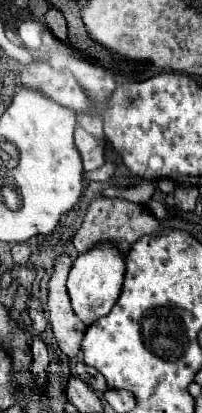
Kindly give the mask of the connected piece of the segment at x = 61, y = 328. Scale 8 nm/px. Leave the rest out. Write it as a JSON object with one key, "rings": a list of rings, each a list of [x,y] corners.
{"rings":[[[63,254],[55,260],[53,274],[49,280],[49,302],[47,302],[53,334],[57,338],[61,352],[67,354],[69,358],[77,356],[79,344],[87,330],[87,326],[73,312],[69,296],[67,296],[67,288],[65,288],[65,280],[67,280],[71,264],[73,262],[67,254]]]}

